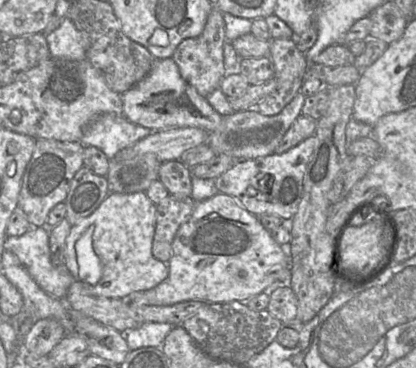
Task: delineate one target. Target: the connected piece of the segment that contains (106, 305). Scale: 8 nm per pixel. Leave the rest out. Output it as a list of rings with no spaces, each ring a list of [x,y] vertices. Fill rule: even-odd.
[[[75,281],[65,297],[69,306],[85,316],[120,332],[135,329],[145,323],[141,316],[129,307],[128,296],[123,298],[94,297],[81,294],[84,282]]]

